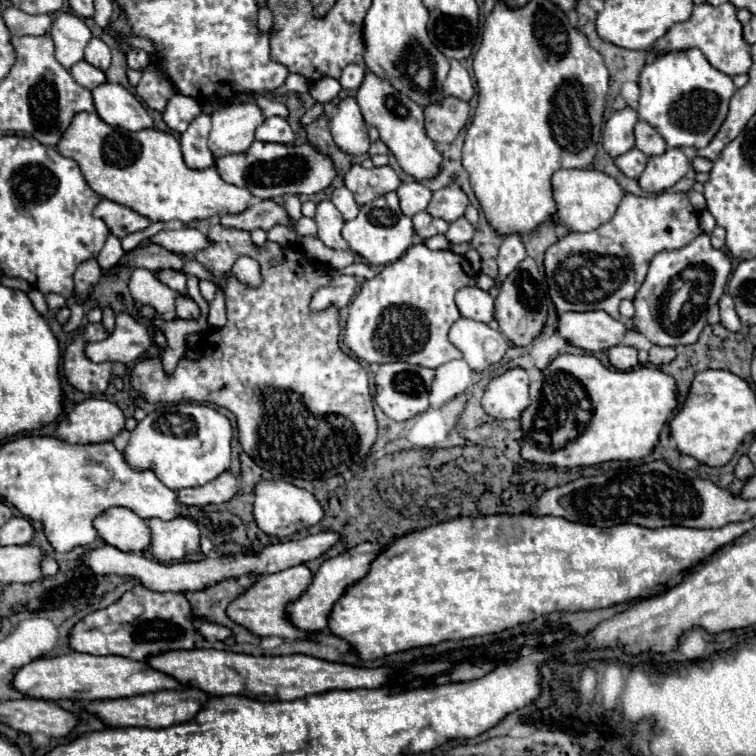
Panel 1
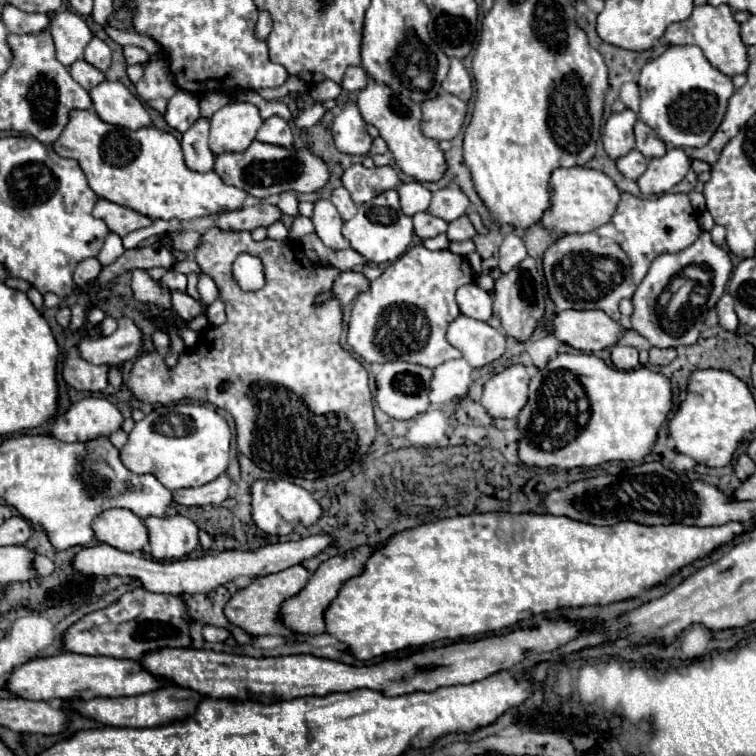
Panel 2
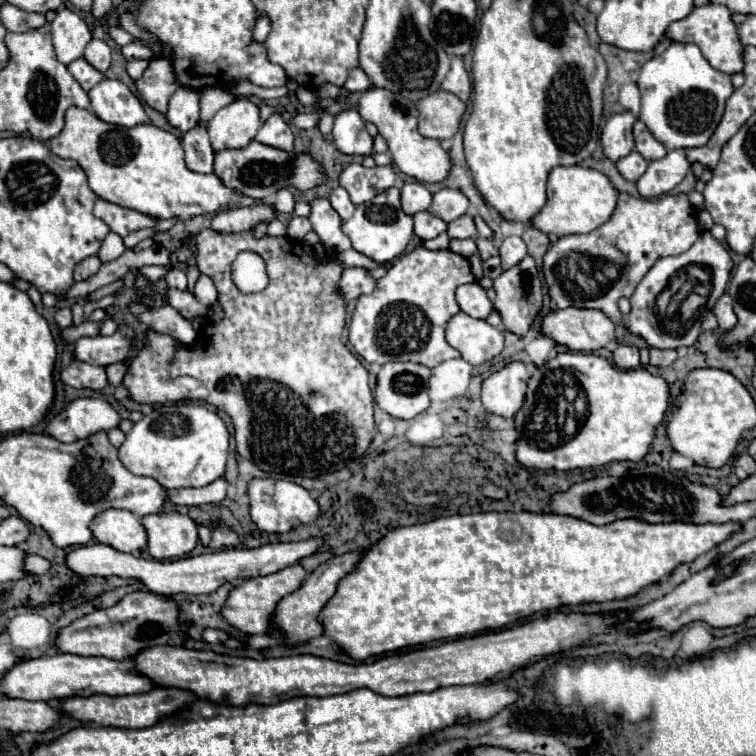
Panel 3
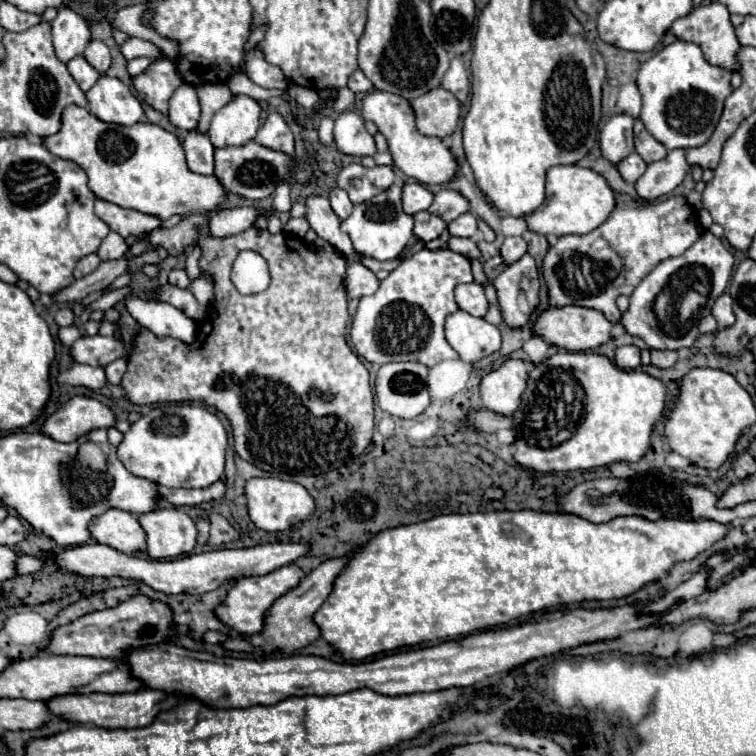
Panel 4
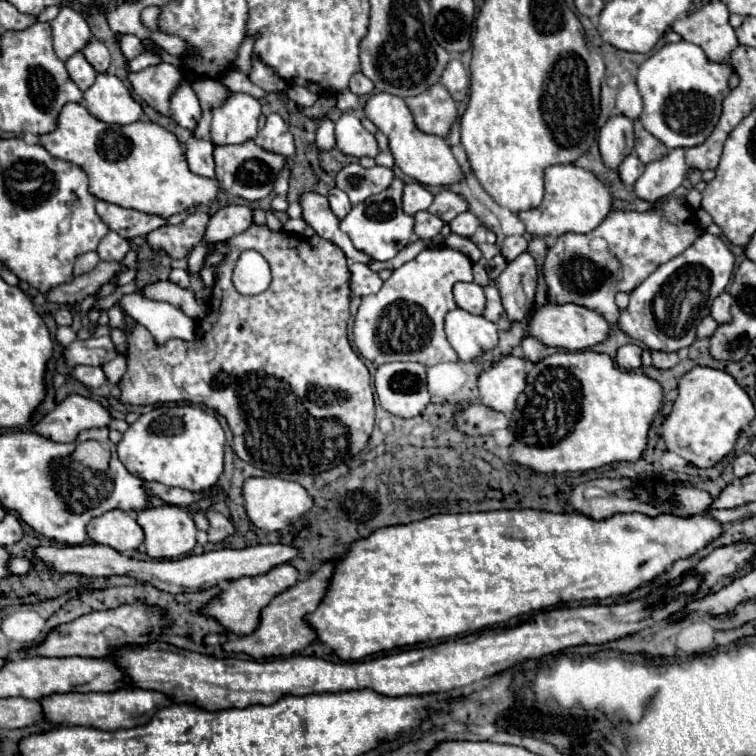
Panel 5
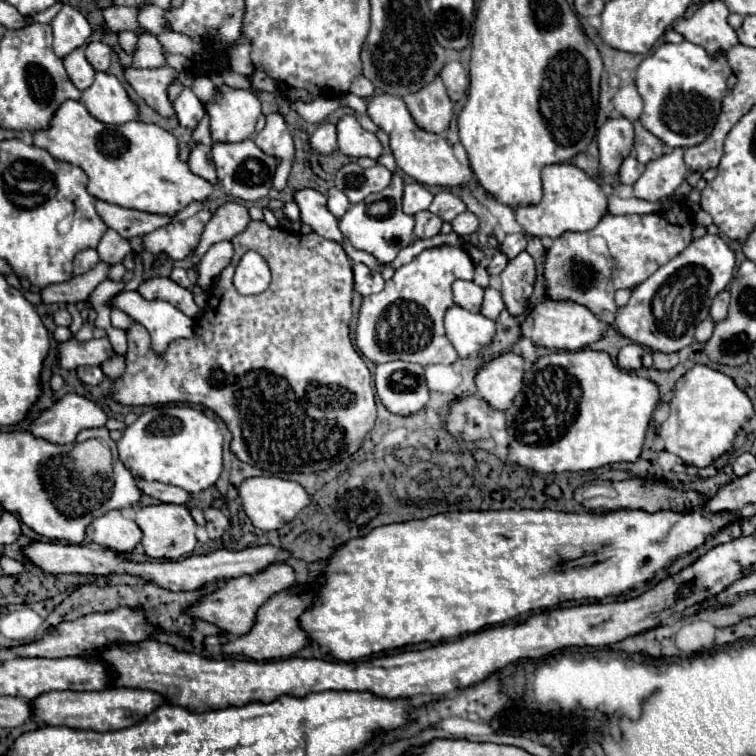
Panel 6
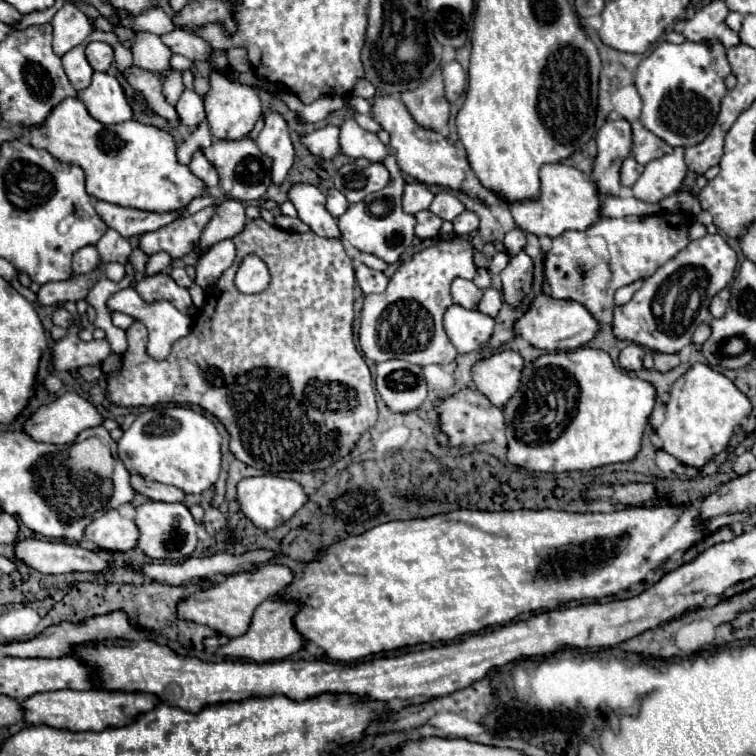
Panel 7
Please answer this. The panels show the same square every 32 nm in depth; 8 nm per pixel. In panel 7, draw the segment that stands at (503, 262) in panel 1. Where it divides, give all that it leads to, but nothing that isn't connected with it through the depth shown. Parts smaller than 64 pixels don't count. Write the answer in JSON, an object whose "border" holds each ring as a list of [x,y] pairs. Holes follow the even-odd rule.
{"border":[[[514,228],[514,230],[506,232],[506,236],[504,236],[504,246],[506,246],[506,250],[508,250],[510,256],[518,254],[518,252],[524,250],[524,246],[526,246],[526,232],[520,230],[520,228]]]}

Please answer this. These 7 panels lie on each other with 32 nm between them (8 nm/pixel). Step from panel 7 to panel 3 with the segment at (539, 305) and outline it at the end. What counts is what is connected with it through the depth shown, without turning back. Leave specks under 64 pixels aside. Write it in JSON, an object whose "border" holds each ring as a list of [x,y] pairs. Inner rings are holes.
{"border":[[[564,308],[552,310],[542,318],[540,332],[560,346],[578,352],[598,350],[616,340],[616,324],[600,310]]]}

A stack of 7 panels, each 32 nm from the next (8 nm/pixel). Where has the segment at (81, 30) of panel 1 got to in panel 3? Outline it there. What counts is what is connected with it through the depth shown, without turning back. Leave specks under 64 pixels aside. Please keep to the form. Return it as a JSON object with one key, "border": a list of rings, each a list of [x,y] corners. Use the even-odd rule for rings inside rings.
{"border":[[[60,8],[56,18],[50,22],[56,56],[62,64],[68,64],[84,54],[86,44],[92,40],[86,22],[68,8]]]}

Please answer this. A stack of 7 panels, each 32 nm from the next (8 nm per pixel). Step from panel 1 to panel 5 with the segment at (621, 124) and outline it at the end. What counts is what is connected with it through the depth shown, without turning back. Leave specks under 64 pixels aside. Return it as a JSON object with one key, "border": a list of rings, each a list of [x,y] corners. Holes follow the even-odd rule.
{"border":[[[614,116],[610,118],[598,134],[598,146],[602,162],[608,170],[616,170],[622,160],[632,152],[634,148],[634,128],[632,120],[626,116]]]}

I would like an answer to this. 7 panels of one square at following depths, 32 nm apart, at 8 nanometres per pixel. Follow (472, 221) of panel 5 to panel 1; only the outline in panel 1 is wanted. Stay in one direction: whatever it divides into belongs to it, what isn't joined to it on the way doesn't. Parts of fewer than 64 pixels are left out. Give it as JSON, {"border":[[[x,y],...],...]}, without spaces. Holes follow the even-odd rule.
{"border":[[[462,216],[458,220],[454,220],[446,232],[446,238],[452,242],[452,244],[460,244],[460,242],[470,242],[472,236],[474,236],[474,226]]]}

